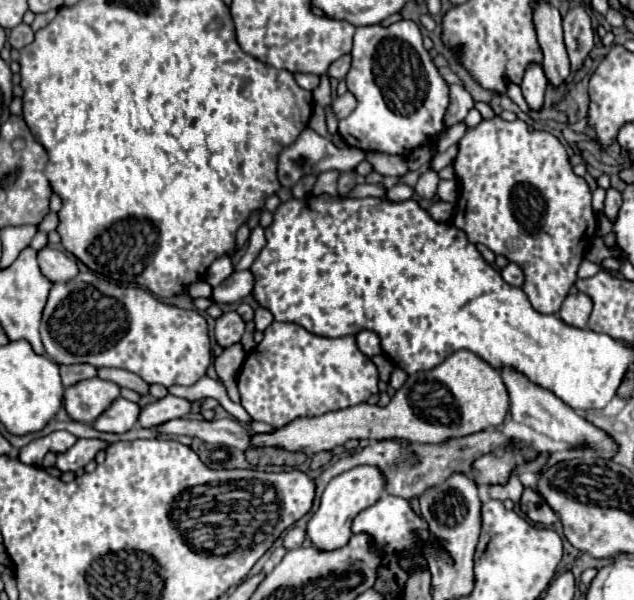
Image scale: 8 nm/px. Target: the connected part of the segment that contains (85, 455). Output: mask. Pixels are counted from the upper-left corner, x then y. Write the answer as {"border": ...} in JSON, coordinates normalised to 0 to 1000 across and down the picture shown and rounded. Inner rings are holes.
{"border":[[[142,730],[142,733],[123,733],[117,740],[117,747],[110,747],[110,753],[91,760],[88,767],[88,780],[98,783],[98,787],[120,787],[126,780],[132,780],[142,767],[148,767],[151,753],[158,750],[167,750],[174,740],[167,733],[151,733],[151,730]]]}

